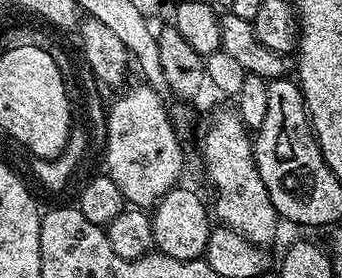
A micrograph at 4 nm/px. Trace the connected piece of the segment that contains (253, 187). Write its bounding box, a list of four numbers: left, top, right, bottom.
[202,108,280,246]

